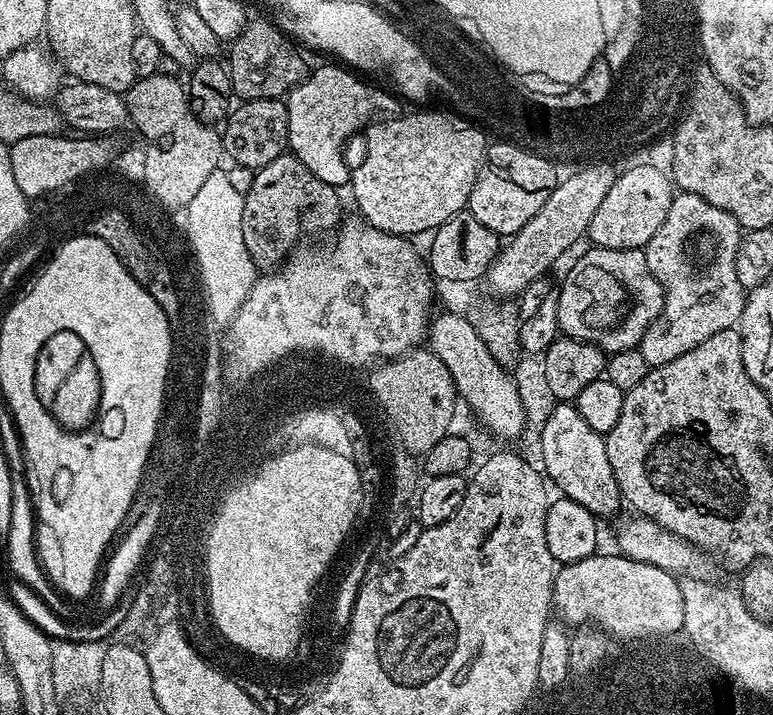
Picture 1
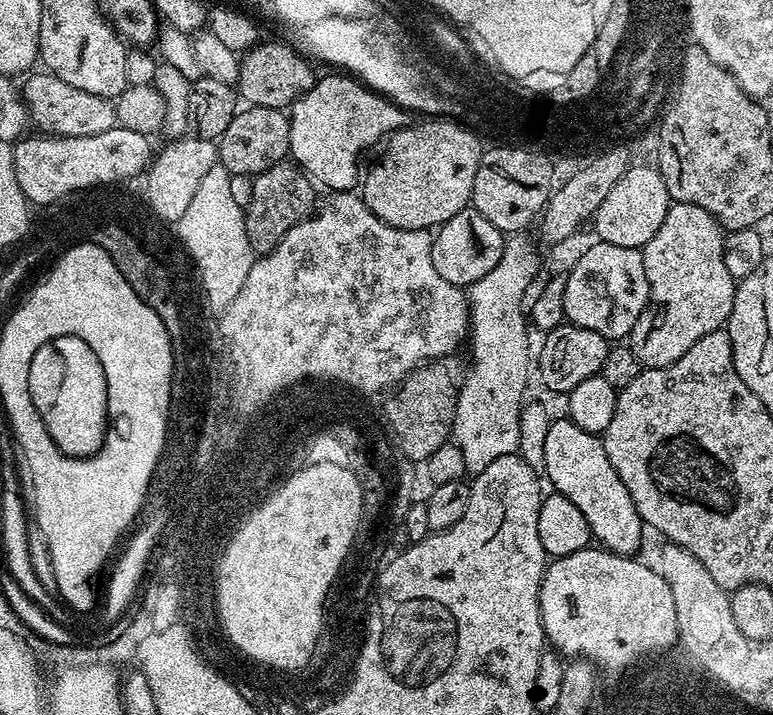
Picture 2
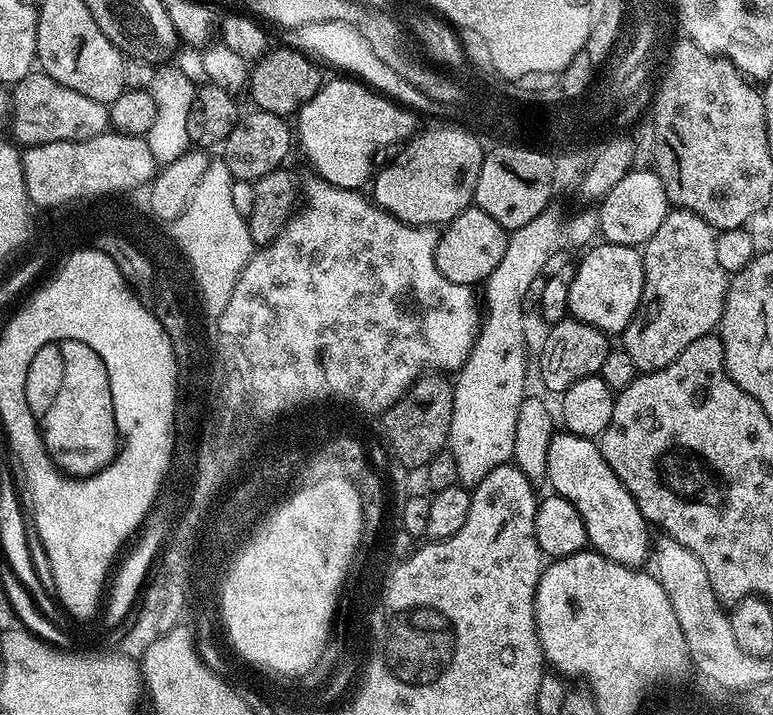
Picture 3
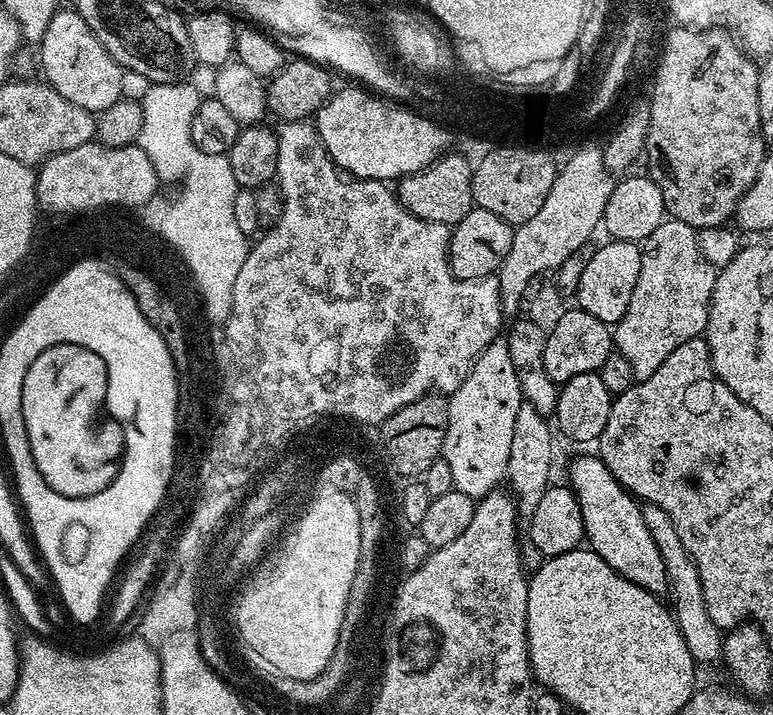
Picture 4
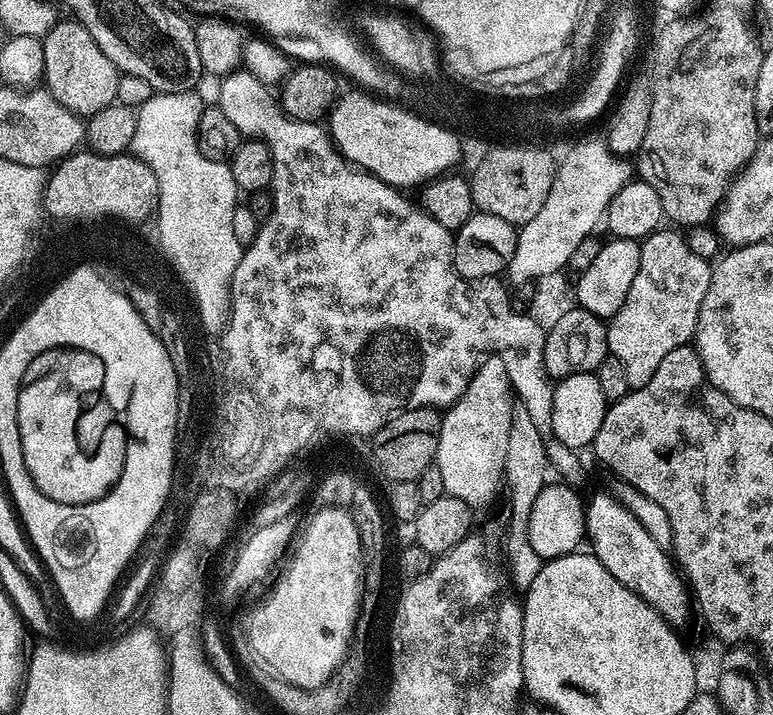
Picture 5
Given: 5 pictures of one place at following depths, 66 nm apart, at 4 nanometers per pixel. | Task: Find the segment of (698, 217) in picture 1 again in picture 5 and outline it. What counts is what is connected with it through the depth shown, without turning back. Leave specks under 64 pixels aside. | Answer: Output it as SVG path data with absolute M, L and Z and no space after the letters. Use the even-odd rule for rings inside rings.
M657 230L645 236L640 246L640 265L638 274L634 274L634 282L630 285L630 294L626 294L626 302L607 321L608 350L620 359L626 369L626 382L629 389L646 386L650 382L654 370L662 363L662 358L670 354L670 350L678 350L678 346L688 344L695 337L698 310L702 306L702 298L712 285L713 265L709 261L698 258L694 250L690 250L685 237L679 231L664 232Z

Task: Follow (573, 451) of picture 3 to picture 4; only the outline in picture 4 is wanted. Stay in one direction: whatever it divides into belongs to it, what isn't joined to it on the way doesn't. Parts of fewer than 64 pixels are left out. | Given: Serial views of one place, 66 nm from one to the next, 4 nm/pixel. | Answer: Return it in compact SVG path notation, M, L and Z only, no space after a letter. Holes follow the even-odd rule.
M599 455L578 457L568 468L568 480L580 503L584 534L591 551L597 552L618 575L642 586L646 591L653 594L667 593L666 566L654 538L650 538L650 530L646 530L641 505L631 492L617 482L614 474L610 474Z

